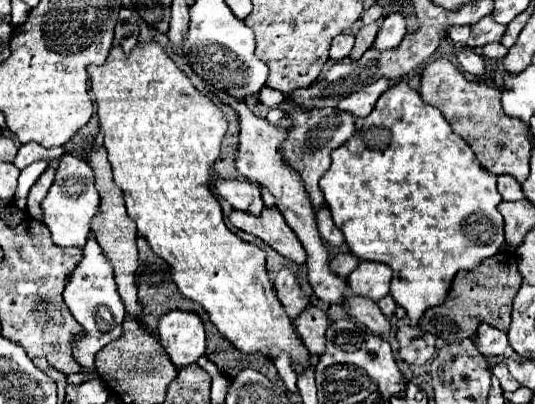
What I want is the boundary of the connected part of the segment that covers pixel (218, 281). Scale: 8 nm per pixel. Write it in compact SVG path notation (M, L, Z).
M150 42L150 44L138 44L130 54L124 54L120 46L112 48L106 62L102 66L88 66L88 76L90 76L90 82L92 82L92 92L96 96L96 108L98 108L98 118L100 118L100 130L102 130L102 142L104 142L104 148L108 150L108 160L112 164L112 172L114 172L114 182L122 188L124 192L124 198L126 198L126 210L130 214L130 218L136 220L138 224L138 232L148 240L150 248L160 256L164 258L170 266L172 266L172 280L176 282L178 290L182 292L184 298L190 298L194 302L198 302L210 316L210 320L216 324L216 328L240 350L240 352L246 352L246 354L266 354L270 358L274 358L276 354L280 352L288 352L292 356L292 368L296 372L302 372L306 366L308 366L308 350L306 346L300 342L294 326L292 326L292 320L286 316L286 312L282 310L282 304L278 302L276 298L276 292L272 288L272 282L268 280L268 270L266 270L266 254L264 250L260 250L258 246L254 244L248 244L248 242L242 242L236 234L232 234L228 230L228 226L224 224L224 218L222 218L222 208L218 204L218 200L214 198L214 194L210 192L210 168L212 164L216 162L218 154L220 154L220 142L226 134L226 128L228 128L228 122L224 120L222 112L218 110L218 106L208 98L204 96L202 92L198 92L192 82L182 74L182 70L172 62L172 58L166 56L166 52L162 50L160 44L156 42Z

